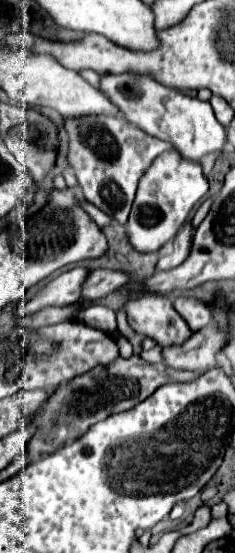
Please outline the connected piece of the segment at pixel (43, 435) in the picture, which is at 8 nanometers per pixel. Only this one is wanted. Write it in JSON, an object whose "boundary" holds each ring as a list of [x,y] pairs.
{"boundary":[[[133,354],[131,358],[119,358],[109,366],[97,366],[91,372],[61,384],[53,392],[43,412],[39,412],[31,422],[31,426],[37,428],[37,436],[31,440],[25,454],[29,454],[31,460],[39,460],[43,454],[55,452],[65,442],[83,436],[95,422],[101,422],[115,412],[125,412],[137,406],[139,402],[149,398],[159,386],[169,382],[191,382],[197,376],[199,372],[173,370],[173,368],[165,368],[163,364],[149,364],[141,360],[137,354]]]}

